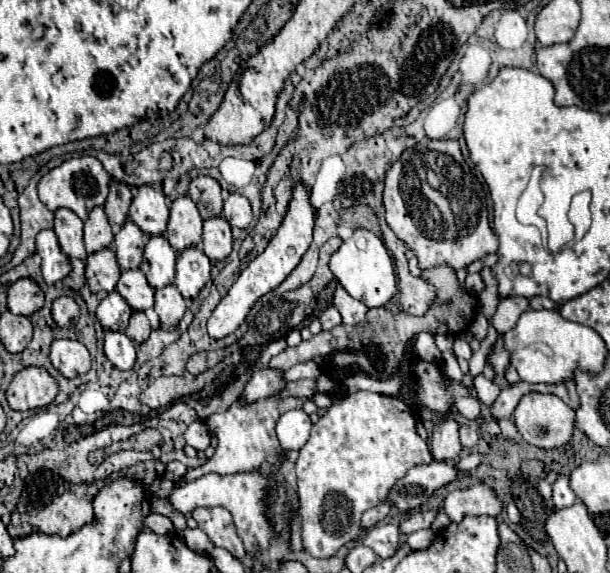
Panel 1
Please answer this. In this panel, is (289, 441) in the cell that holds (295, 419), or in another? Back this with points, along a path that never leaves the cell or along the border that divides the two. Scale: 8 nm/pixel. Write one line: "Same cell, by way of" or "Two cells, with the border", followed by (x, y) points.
Same cell, by way of (291, 430)

